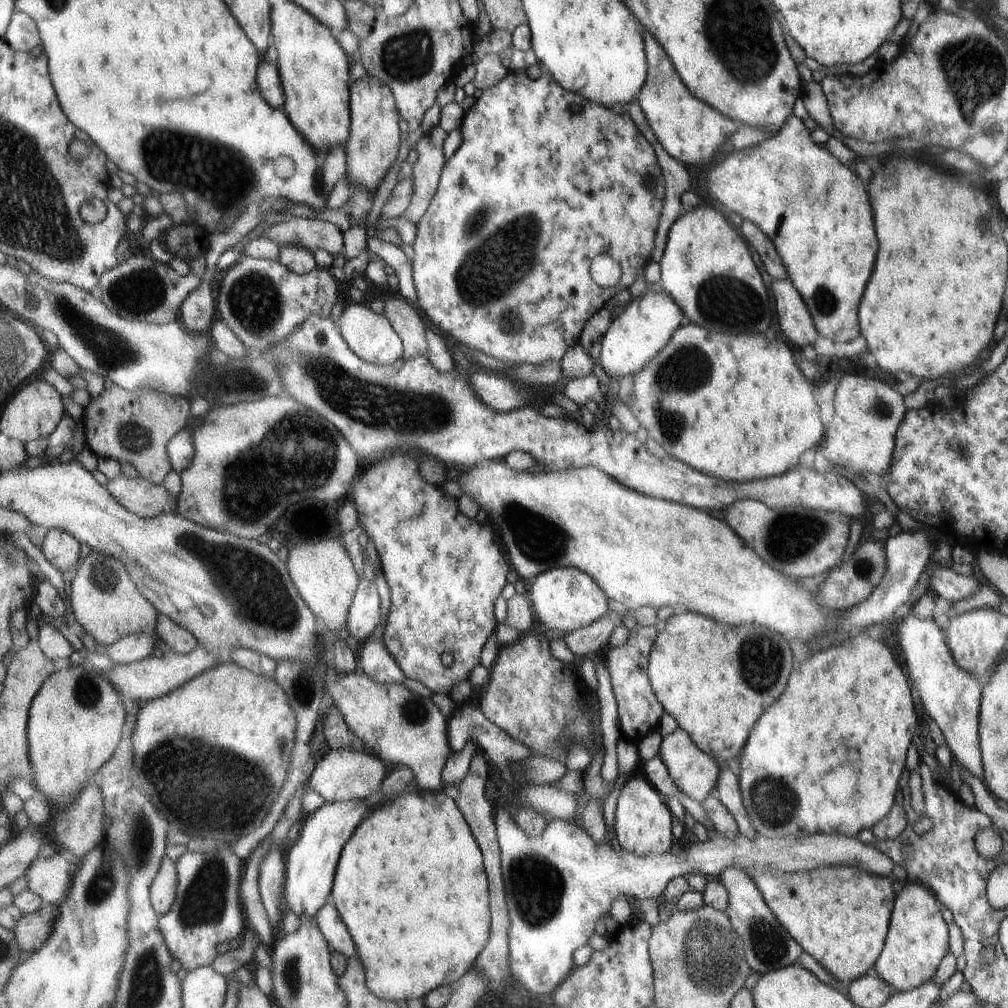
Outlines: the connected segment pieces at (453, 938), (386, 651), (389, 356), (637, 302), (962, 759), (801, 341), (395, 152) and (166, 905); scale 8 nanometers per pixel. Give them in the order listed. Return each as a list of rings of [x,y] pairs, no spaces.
[[[426,789],[416,790],[412,793],[405,792],[392,801],[392,804],[384,804],[384,808],[376,810],[362,822],[356,834],[346,845],[345,851],[341,854],[341,863],[337,872],[337,883],[334,887],[332,899],[338,910],[342,913],[358,948],[360,958],[364,960],[367,970],[367,981],[369,987],[380,997],[387,1001],[412,1000],[426,998],[431,992],[440,987],[450,986],[458,982],[464,975],[474,970],[479,956],[490,944],[493,935],[493,908],[490,906],[490,880],[484,866],[485,853],[482,854],[481,844],[478,844],[477,837],[472,834],[465,813],[459,807],[456,800],[453,800],[444,791],[429,791]]]
[[[384,635],[365,644],[361,656],[364,671],[382,684],[405,683],[409,677],[386,644]]]
[[[354,303],[345,306],[340,316],[339,328],[348,345],[363,360],[374,365],[394,366],[396,362],[405,359],[405,341],[392,325],[389,318],[383,313],[374,312],[370,306],[363,303]]]
[[[648,283],[642,296],[632,300],[625,311],[614,320],[604,336],[601,365],[610,378],[622,380],[635,376],[648,368],[648,365],[670,344],[682,326],[686,314],[684,309],[660,286]]]
[[[912,612],[898,626],[892,625],[902,646],[910,680],[920,694],[924,711],[938,725],[946,739],[953,760],[975,778],[983,779],[978,724],[983,683],[972,672],[958,666],[945,645],[945,632],[933,621],[917,617]]]
[[[788,276],[779,281],[773,280],[772,292],[776,300],[779,325],[792,346],[800,350],[808,344],[814,346],[820,334],[814,326],[808,307]]]
[[[366,76],[352,84],[351,92],[353,124],[350,142],[346,144],[347,173],[354,182],[354,189],[356,186],[366,186],[375,194],[380,182],[400,156],[404,142],[400,126],[403,116],[393,90],[374,76]]]
[[[166,856],[166,864],[162,863],[152,888],[153,905],[162,917],[170,914],[178,901],[179,882],[177,862]]]

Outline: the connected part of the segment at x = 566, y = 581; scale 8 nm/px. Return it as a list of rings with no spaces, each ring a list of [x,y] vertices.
[[[567,567],[547,571],[535,583],[531,582],[530,592],[532,595],[530,600],[533,603],[536,614],[538,614],[538,618],[548,629],[558,630],[558,632],[574,633],[576,630],[598,623],[610,612],[609,596],[605,589],[598,584],[598,580],[594,580],[594,576],[580,568]]]

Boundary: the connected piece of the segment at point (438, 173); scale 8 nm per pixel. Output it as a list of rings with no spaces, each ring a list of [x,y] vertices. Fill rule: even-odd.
[[[439,124],[427,135],[423,135],[416,144],[418,160],[413,165],[412,174],[416,192],[410,210],[405,213],[408,220],[414,220],[414,224],[419,224],[423,220],[438,192],[443,170],[448,161],[446,158],[448,137],[449,132]]]

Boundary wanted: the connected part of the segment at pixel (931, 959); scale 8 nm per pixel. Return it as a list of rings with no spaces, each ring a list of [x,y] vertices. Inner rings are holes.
[[[906,881],[897,895],[885,944],[873,973],[898,993],[919,988],[933,979],[942,958],[949,952],[949,925],[933,892],[921,883]]]

